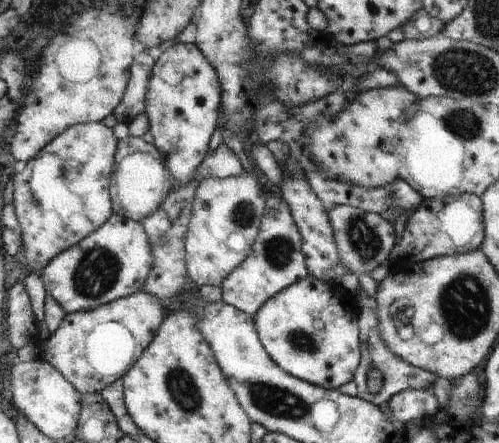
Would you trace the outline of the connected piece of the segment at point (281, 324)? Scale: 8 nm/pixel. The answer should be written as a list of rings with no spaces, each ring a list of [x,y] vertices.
[[[309,275],[270,298],[253,320],[262,347],[281,370],[330,391],[351,382],[359,366],[361,353],[357,314],[353,294],[338,284]]]

